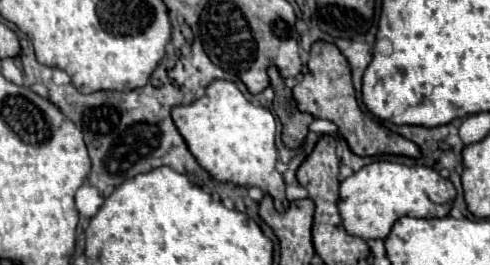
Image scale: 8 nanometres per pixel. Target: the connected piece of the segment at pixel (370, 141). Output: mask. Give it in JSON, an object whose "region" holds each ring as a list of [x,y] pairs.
{"region":[[[325,41],[313,43],[307,69],[309,69],[307,75],[293,87],[293,97],[297,101],[299,111],[311,113],[313,117],[333,121],[337,125],[339,133],[347,139],[347,143],[355,155],[361,155],[361,157],[405,155],[405,157],[413,157],[413,159],[421,157],[421,151],[415,143],[411,143],[409,139],[405,139],[397,133],[391,133],[387,127],[383,127],[381,123],[375,123],[371,117],[367,117],[361,111],[361,107],[355,99],[349,61],[333,43],[325,43]]]}

